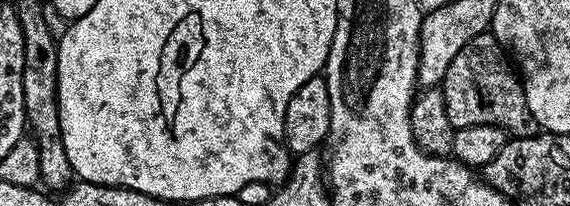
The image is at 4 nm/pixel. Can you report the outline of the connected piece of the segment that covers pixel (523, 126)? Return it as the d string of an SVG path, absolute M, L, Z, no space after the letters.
M490 31L474 35L474 39L454 55L454 63L450 63L446 71L442 88L446 113L456 129L493 125L512 137L531 137L537 132L536 120L526 103L524 82L518 76L505 46Z

